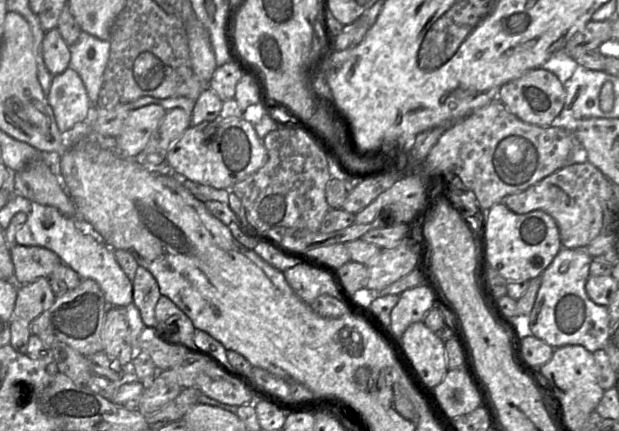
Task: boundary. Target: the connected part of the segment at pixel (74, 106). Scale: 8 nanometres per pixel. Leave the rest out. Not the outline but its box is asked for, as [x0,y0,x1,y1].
[46,67,90,133]

